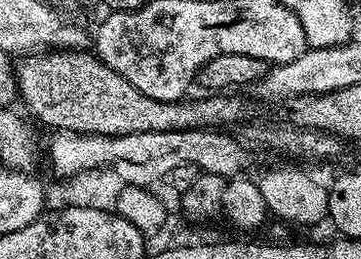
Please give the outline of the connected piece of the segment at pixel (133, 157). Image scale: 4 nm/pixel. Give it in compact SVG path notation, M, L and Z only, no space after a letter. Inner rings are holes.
M218 128L180 132L136 132L128 135L78 134L76 131L54 130L50 136L50 166L54 169L55 179L68 178L84 172L85 169L115 169L125 185L150 188L155 185L153 182L157 178L165 179L172 172L172 168L180 168L180 164L196 164L201 173L215 174L227 180L241 175L246 166L247 147L237 137L234 139L230 132L223 132Z

